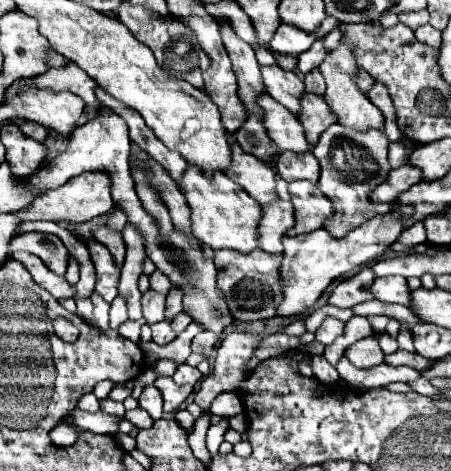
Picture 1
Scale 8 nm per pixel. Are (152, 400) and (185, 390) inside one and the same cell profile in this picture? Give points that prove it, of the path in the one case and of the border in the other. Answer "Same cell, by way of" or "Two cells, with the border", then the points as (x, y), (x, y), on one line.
Two cells, with the border (153, 386), (156, 386), (160, 390), (160, 393), (164, 398), (164, 411), (166, 416)

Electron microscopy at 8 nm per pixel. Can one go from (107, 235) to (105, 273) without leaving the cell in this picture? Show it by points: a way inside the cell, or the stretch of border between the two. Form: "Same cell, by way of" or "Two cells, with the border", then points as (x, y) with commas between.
Two cells, with the border (96, 239), (107, 247), (107, 249), (112, 254), (112, 257), (114, 258), (115, 264), (117, 264), (117, 266), (121, 268)

